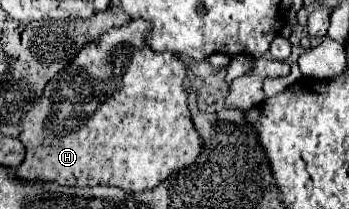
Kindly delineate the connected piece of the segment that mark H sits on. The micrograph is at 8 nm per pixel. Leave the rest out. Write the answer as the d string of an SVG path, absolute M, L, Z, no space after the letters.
M141 18L131 20L129 26L113 28L109 32L101 34L101 38L97 42L87 44L77 54L77 58L69 64L67 72L61 70L55 78L51 78L51 82L45 86L43 94L33 102L33 106L21 118L19 140L25 146L25 160L17 168L17 176L21 180L45 180L45 182L57 182L61 186L115 186L115 188L129 190L129 192L145 192L145 190L157 186L159 182L163 182L173 170L185 168L187 164L191 164L199 156L201 138L199 138L199 134L197 134L197 130L193 126L193 120L191 120L191 110L189 110L189 104L187 104L187 92L181 86L181 82L185 78L185 66L171 52L163 52L163 54L153 52L143 40L147 30L149 30L149 22L145 22Z

